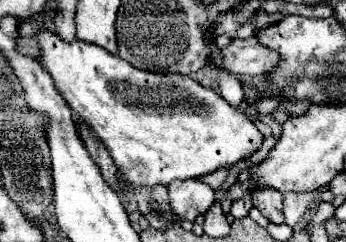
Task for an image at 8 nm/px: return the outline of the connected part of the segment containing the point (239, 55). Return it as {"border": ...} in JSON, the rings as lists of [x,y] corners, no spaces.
{"border":[[[256,37],[234,39],[220,53],[222,53],[222,65],[234,75],[250,75],[250,77],[264,75],[270,73],[280,63],[280,57],[276,57],[272,49],[260,45]]]}

